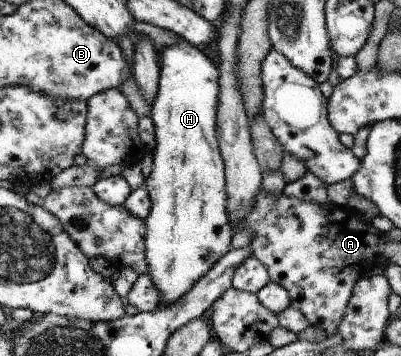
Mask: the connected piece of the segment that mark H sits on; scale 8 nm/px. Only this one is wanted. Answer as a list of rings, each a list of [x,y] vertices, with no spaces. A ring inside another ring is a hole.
[[[186,39],[184,42],[176,42],[172,46],[165,46],[163,48],[158,47],[160,51],[160,78],[159,86],[156,98],[151,104],[152,110],[150,110],[150,116],[154,124],[156,147],[153,152],[153,168],[145,180],[145,189],[148,192],[152,206],[150,208],[150,214],[145,220],[146,234],[145,234],[145,257],[147,264],[147,275],[152,284],[156,285],[156,290],[160,292],[160,302],[164,308],[168,308],[170,304],[176,304],[176,300],[180,300],[186,292],[192,290],[192,286],[202,278],[206,276],[208,271],[222,258],[226,256],[231,249],[231,237],[235,235],[234,230],[231,228],[231,224],[227,217],[226,208],[226,187],[225,187],[225,166],[221,157],[219,149],[219,142],[217,139],[217,106],[219,96],[219,84],[218,78],[220,78],[220,72],[218,72],[217,64],[212,62],[202,50],[194,47]]]

